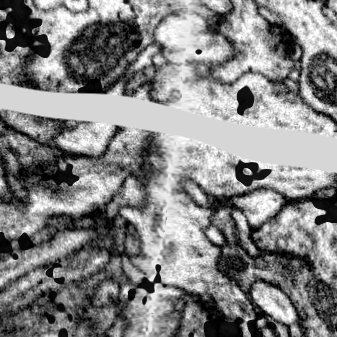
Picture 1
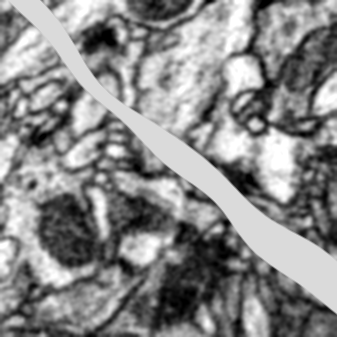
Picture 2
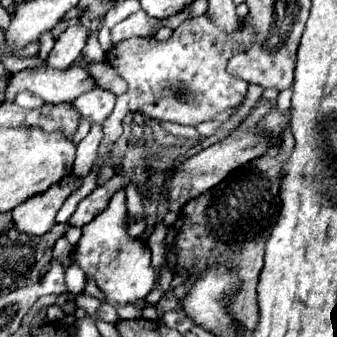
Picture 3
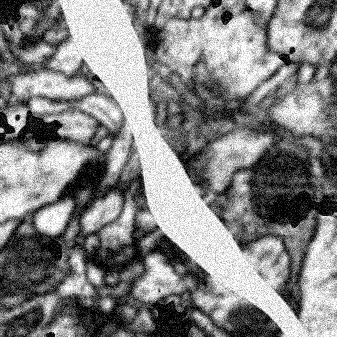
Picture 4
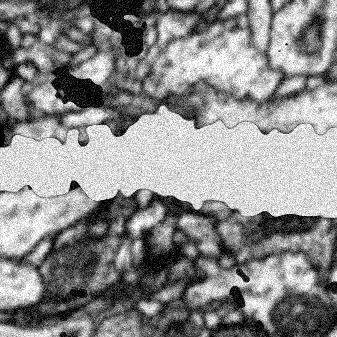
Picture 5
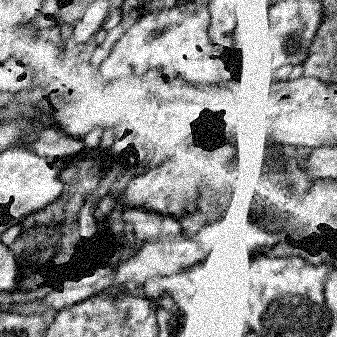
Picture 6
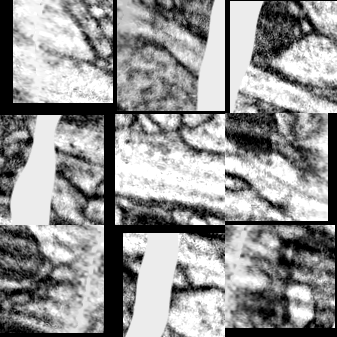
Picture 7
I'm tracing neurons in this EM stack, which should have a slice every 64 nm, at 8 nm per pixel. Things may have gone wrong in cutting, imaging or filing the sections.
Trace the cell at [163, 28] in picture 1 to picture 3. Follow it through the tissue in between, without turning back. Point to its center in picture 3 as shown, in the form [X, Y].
[97, 106]

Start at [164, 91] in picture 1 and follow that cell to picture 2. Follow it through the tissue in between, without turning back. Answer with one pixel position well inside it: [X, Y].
[164, 193]

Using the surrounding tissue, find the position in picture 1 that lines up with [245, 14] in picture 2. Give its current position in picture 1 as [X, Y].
[320, 188]

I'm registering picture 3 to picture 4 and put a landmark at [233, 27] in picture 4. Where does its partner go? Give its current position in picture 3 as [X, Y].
[200, 47]

